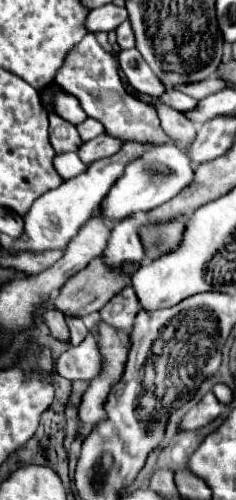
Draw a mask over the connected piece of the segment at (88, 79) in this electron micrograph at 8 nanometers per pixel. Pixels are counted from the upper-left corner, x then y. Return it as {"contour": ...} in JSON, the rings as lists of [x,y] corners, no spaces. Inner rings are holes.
{"contour":[[[93,33],[85,35],[67,53],[63,67],[55,75],[55,83],[59,87],[63,87],[63,91],[73,93],[79,99],[83,111],[89,117],[99,119],[111,137],[121,139],[123,143],[133,141],[133,143],[143,143],[143,145],[163,145],[163,143],[171,141],[171,137],[167,137],[165,131],[161,129],[153,107],[149,107],[149,105],[145,105],[125,93],[125,89],[121,85],[121,77],[119,77],[118,58],[107,53],[101,47]]]}

